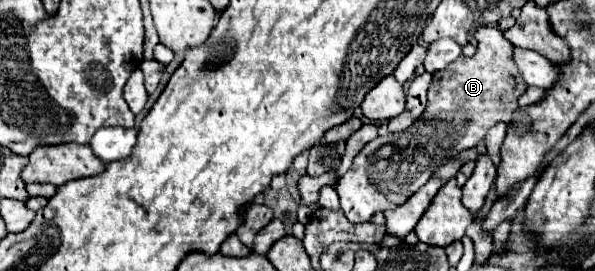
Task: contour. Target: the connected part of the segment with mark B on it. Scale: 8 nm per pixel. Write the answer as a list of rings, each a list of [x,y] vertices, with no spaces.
[[[479,27],[475,31],[475,39],[479,41],[477,51],[473,57],[459,57],[451,65],[447,65],[443,71],[433,73],[433,81],[429,87],[429,103],[423,115],[405,131],[399,133],[387,133],[379,135],[377,139],[369,141],[363,151],[355,157],[351,169],[339,179],[337,193],[341,199],[341,209],[345,211],[347,219],[351,223],[365,223],[371,221],[371,217],[377,211],[395,209],[401,203],[405,203],[413,193],[417,193],[431,175],[447,163],[447,159],[453,159],[453,155],[461,153],[463,149],[475,147],[487,131],[497,123],[511,123],[513,111],[517,109],[517,99],[527,91],[525,79],[519,75],[519,69],[513,61],[513,45],[503,37],[503,33],[497,27]]]

